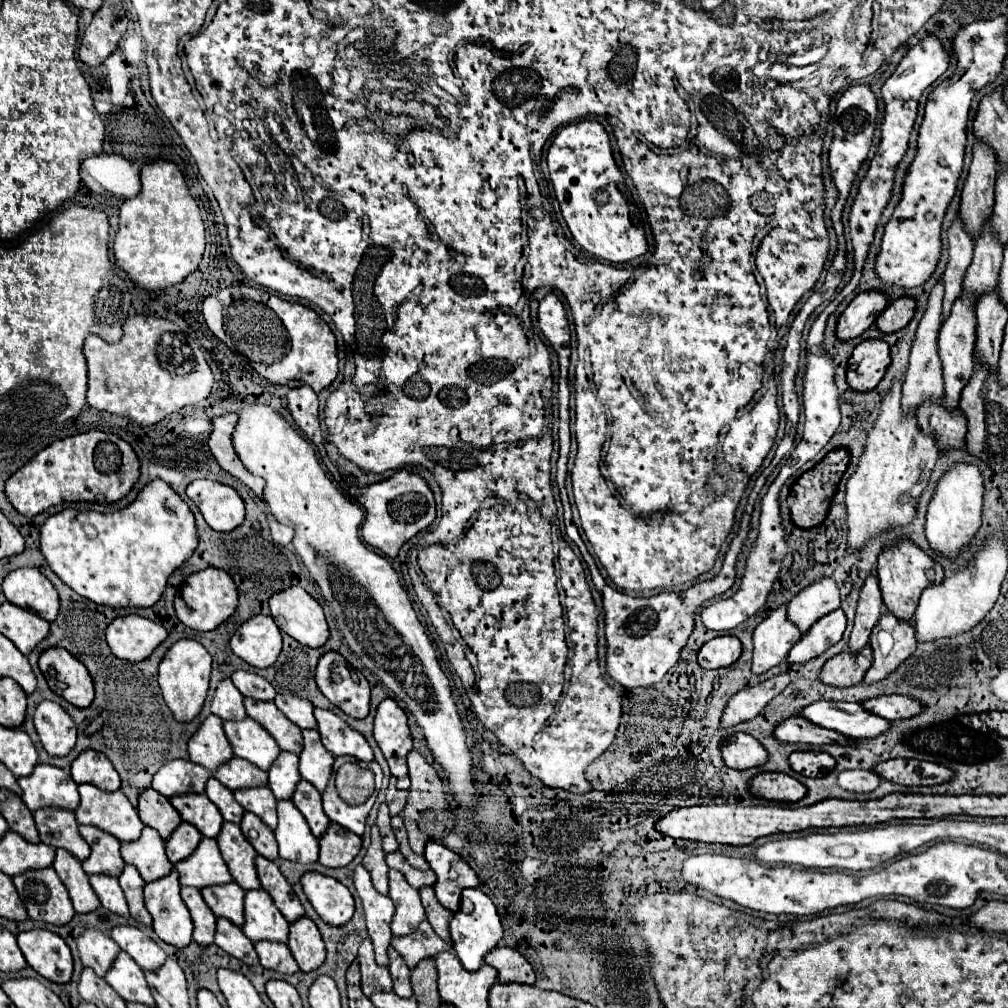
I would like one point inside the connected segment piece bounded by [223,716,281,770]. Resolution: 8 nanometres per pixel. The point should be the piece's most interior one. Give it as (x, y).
(250, 741)

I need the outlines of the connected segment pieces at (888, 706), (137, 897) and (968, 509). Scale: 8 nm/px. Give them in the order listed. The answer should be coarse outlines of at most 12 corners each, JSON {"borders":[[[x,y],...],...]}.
{"borders":[[[875,696],[861,706],[885,720],[919,714],[907,696]],[[135,866],[119,876],[131,918],[151,926],[143,900],[145,880]],[[957,462],[927,506],[927,540],[955,558],[981,526],[983,474]]]}

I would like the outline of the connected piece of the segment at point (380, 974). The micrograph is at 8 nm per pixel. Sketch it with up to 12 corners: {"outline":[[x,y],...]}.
{"outline":[[371,940],[359,946],[365,996],[391,990],[391,974],[373,956]]}

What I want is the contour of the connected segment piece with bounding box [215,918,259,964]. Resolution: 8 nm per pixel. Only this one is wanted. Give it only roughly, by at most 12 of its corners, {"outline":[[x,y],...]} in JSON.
{"outline":[[217,918],[215,944],[245,964],[259,964],[253,942]]}

